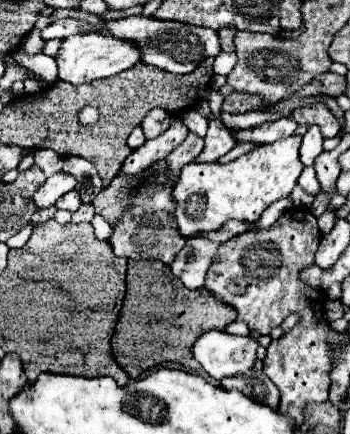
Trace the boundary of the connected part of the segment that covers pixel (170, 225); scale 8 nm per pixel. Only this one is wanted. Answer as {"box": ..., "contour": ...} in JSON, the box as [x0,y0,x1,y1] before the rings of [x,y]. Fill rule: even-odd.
{"box":[111,187,185,265],"contour":[[[149,187],[145,193],[137,193],[135,207],[133,211],[129,209],[129,215],[125,215],[117,225],[113,225],[113,237],[111,237],[111,247],[117,257],[127,257],[127,259],[159,259],[165,265],[171,265],[171,261],[177,257],[177,253],[183,249],[185,239],[177,233],[173,215],[169,213],[173,207],[171,201],[171,191],[173,187]]]}

